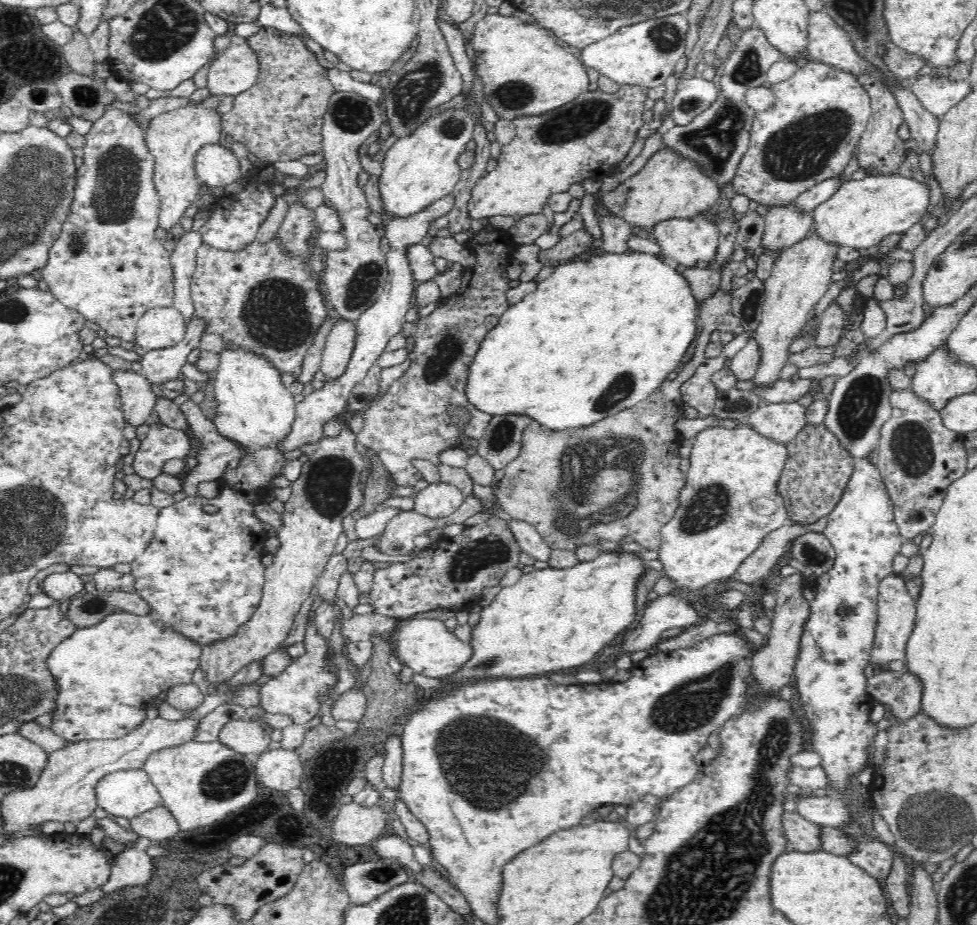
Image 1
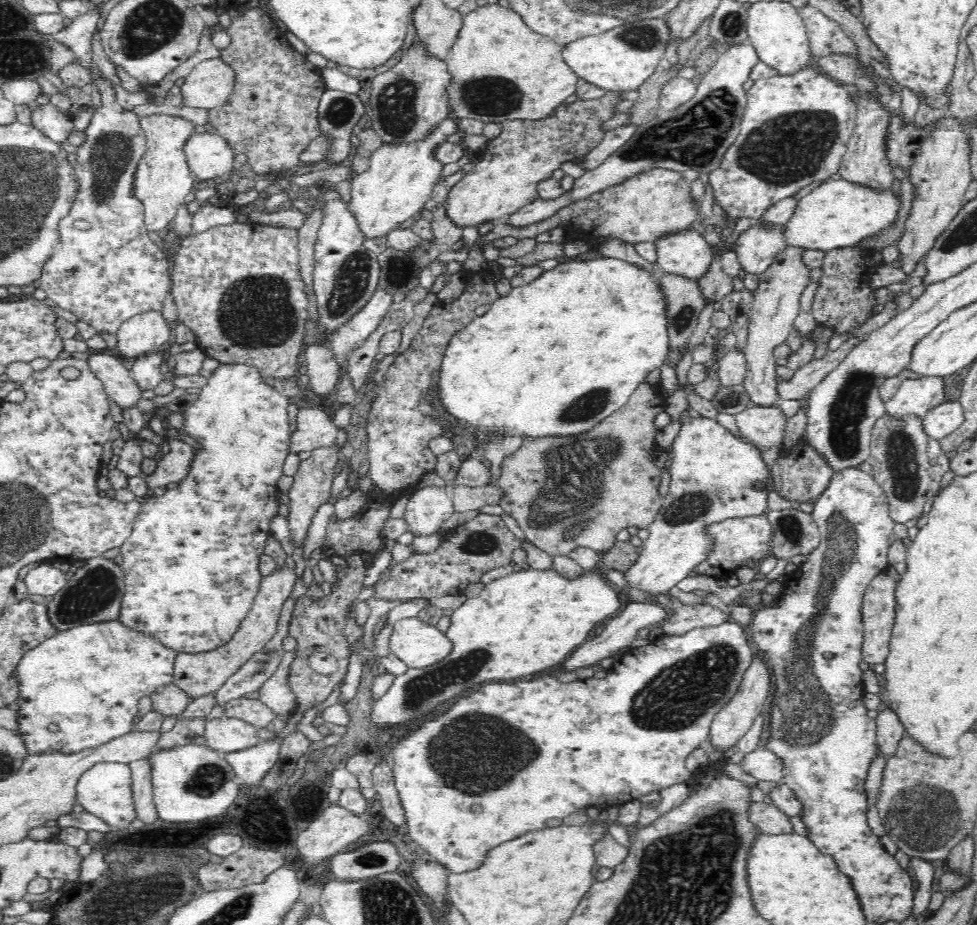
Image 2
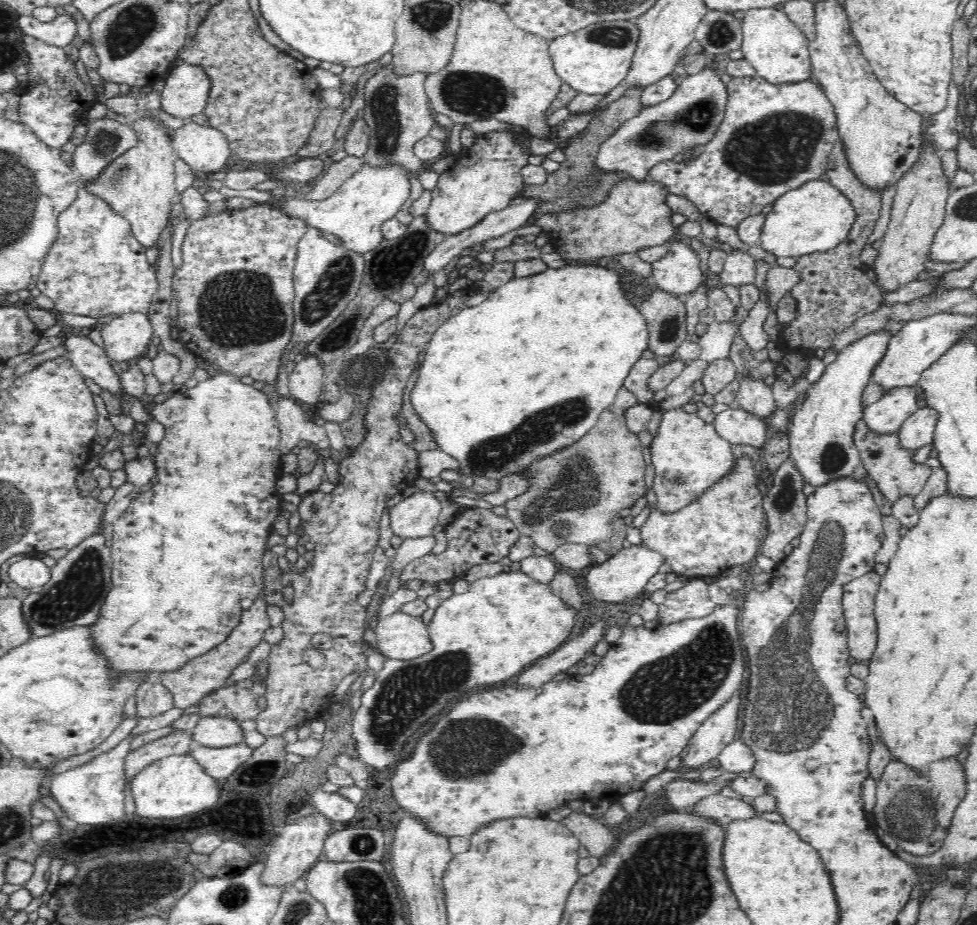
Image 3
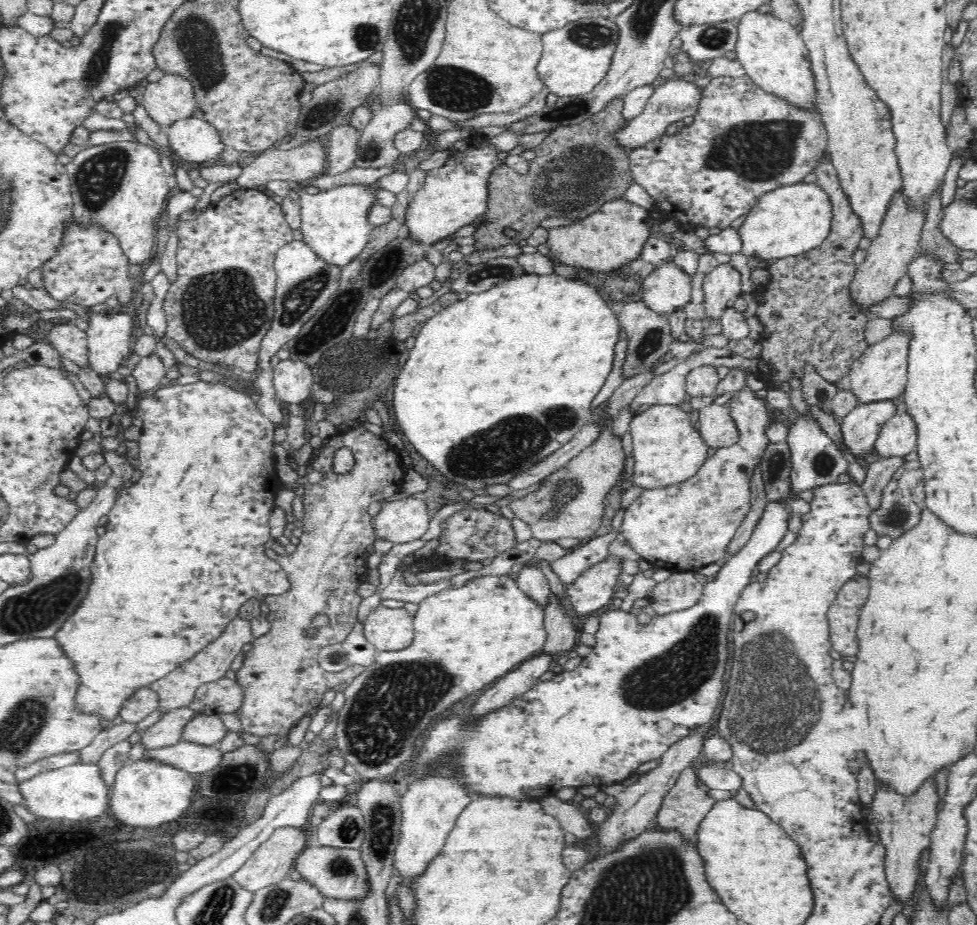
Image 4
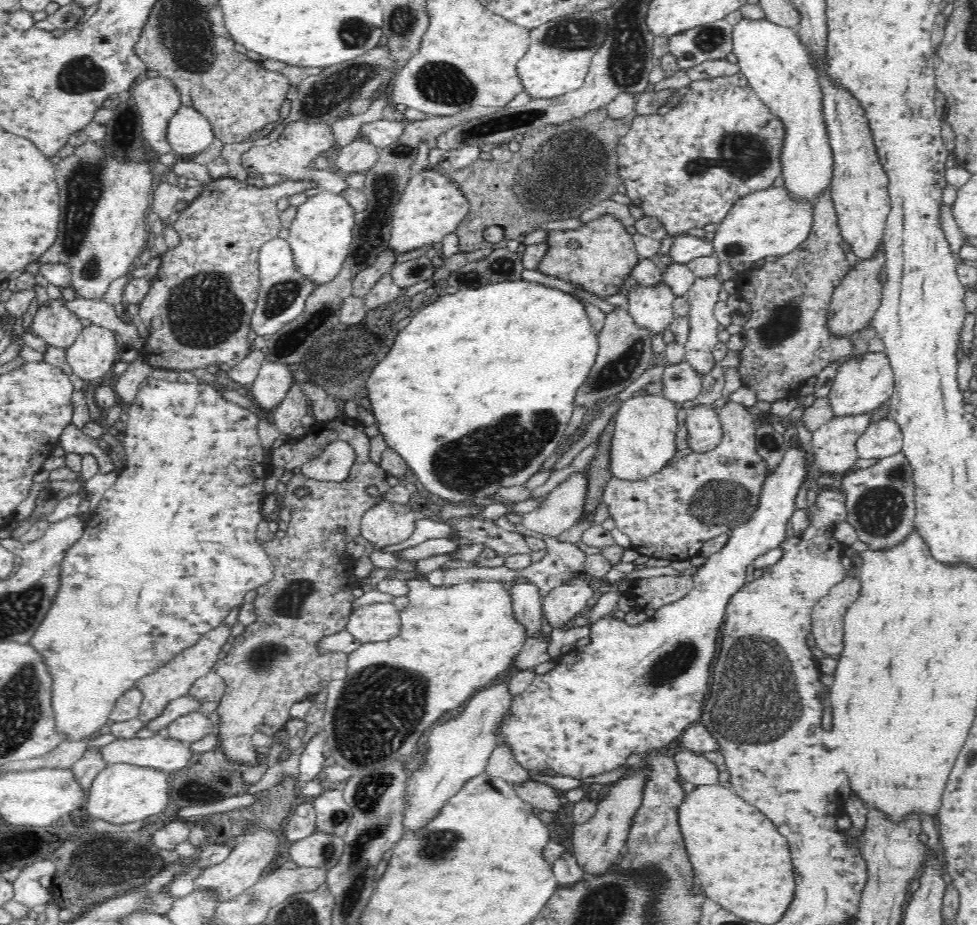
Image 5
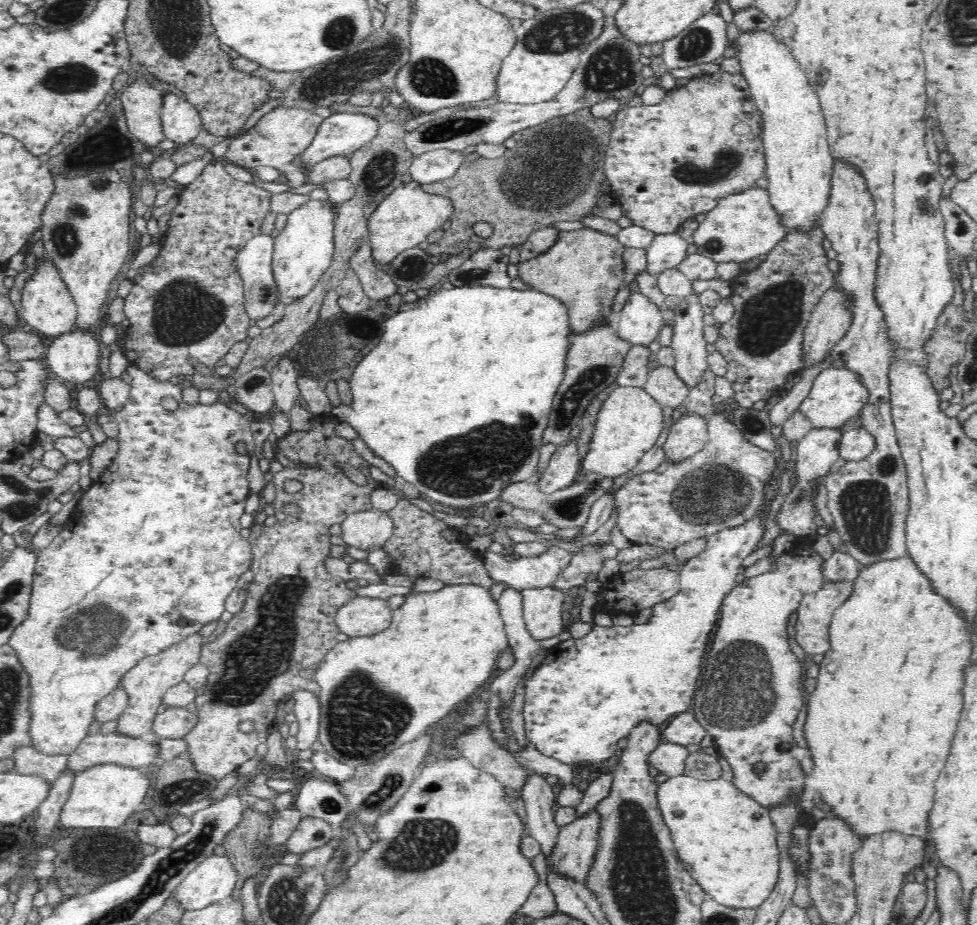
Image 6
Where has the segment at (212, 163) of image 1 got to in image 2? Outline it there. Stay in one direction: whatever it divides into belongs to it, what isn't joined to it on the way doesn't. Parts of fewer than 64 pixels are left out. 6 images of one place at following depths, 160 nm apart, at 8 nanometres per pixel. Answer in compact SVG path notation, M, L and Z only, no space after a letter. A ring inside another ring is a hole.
M194 132L183 144L183 151L198 181L223 176L234 167L236 152L222 135Z

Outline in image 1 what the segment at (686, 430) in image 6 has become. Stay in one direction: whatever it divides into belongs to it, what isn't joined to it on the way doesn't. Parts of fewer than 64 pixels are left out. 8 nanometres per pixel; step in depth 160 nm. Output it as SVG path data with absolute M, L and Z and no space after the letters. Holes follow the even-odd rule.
M797 402L761 403L758 410L748 414L744 422L762 438L787 445L801 431L801 428L807 424L805 413L806 407L800 406Z

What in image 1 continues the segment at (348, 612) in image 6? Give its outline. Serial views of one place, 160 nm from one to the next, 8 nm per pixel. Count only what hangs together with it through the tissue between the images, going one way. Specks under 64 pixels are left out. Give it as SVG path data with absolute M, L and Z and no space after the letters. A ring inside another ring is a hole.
M434 618L410 619L396 633L395 640L397 658L402 664L428 678L456 672L471 653L468 643L460 641L453 632L448 631L444 622Z

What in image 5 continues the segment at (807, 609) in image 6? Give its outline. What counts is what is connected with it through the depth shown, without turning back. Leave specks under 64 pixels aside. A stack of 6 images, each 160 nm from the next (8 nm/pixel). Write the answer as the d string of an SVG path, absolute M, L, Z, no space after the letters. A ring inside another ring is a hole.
M846 574L811 610L810 632L814 644L827 656L837 657L842 650L842 625L846 609L861 591L858 576Z

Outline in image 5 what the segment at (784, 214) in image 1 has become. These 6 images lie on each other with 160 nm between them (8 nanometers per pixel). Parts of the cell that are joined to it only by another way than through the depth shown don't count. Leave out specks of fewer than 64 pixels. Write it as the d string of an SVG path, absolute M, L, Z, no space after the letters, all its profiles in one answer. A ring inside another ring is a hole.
M719 276L710 278L698 278L693 282L690 290L686 292L690 310L688 310L688 338L684 342L684 360L698 376L708 374L716 365L712 351L718 344L718 333L720 322L713 313L713 308L718 302L718 296L722 292L723 283Z

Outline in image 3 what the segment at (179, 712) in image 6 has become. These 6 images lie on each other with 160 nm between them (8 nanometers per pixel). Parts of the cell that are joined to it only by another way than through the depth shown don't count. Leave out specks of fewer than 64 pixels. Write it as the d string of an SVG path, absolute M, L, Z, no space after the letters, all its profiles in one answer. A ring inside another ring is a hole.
M201 717L191 729L191 740L207 748L224 748L243 743L240 722L230 717Z

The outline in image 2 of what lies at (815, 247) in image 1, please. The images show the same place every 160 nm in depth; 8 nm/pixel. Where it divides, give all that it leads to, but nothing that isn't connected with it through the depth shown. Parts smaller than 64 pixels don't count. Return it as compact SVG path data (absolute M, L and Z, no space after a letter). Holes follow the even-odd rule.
M790 247L785 249L776 254L770 267L759 276L759 285L753 296L747 345L742 352L746 363L743 385L748 392L750 404L758 407L770 408L779 398L776 377L780 370L771 348L786 343L787 337L794 330L794 320L800 311L800 296L810 283L811 270L802 262L804 251Z

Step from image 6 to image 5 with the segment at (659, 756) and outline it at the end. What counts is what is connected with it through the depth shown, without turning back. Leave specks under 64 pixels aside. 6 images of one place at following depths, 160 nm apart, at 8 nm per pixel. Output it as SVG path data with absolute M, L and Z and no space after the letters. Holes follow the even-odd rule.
M678 750L672 754L677 776L681 782L690 784L714 784L722 781L724 771L717 768L702 754Z

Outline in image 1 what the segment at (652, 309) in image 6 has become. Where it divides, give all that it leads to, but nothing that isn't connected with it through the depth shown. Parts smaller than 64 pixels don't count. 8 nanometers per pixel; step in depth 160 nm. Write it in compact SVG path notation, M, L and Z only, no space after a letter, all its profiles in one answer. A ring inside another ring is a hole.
M703 219L690 220L666 220L654 228L654 238L659 246L659 256L665 262L677 269L696 267L700 262L708 262L712 266L717 260L717 246L719 242L719 226Z

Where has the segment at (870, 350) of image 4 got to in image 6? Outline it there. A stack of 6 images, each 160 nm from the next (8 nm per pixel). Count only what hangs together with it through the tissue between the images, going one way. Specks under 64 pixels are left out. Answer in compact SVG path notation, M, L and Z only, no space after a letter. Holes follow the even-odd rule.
M824 367L811 380L806 396L797 404L797 411L808 419L814 428L839 428L854 419L867 399L867 390L859 383L857 376L846 368Z

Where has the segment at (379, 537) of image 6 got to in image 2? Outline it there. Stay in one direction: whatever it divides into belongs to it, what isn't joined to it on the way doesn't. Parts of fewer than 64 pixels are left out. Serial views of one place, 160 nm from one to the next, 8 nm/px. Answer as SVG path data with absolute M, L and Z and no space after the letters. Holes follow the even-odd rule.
M426 486L412 492L406 504L406 510L404 510L403 520L406 520L408 532L413 534L414 537L428 536L440 531L440 526L454 511L450 488Z

